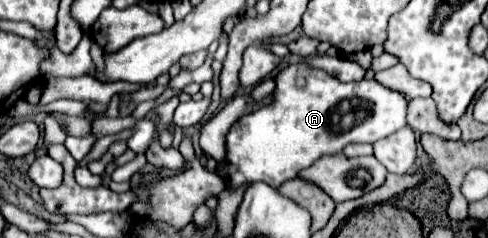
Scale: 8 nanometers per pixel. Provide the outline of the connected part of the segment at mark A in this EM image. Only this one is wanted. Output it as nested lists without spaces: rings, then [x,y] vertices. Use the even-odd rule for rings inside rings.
[[[300,62],[300,64],[290,64],[290,66],[286,66],[284,70],[280,70],[280,72],[274,76],[274,82],[276,82],[276,88],[274,88],[274,102],[268,104],[266,108],[260,108],[258,112],[254,112],[254,114],[250,114],[250,116],[242,116],[242,118],[232,126],[232,130],[230,130],[228,136],[226,136],[228,154],[226,154],[226,160],[220,162],[220,168],[222,168],[222,174],[220,174],[220,176],[226,180],[226,184],[234,184],[234,186],[236,186],[236,184],[263,181],[277,188],[285,181],[296,178],[296,174],[298,174],[302,168],[312,166],[320,156],[326,156],[326,154],[340,154],[340,152],[344,150],[344,146],[346,146],[346,144],[352,144],[352,142],[370,142],[370,144],[372,144],[372,142],[376,142],[376,140],[380,140],[380,138],[390,136],[392,132],[400,130],[402,126],[406,126],[406,104],[408,104],[406,98],[404,98],[402,94],[398,94],[398,92],[394,92],[394,90],[390,90],[390,88],[378,84],[374,78],[372,78],[372,80],[362,78],[362,80],[358,80],[358,82],[348,82],[348,84],[346,84],[346,82],[340,82],[336,76],[330,76],[328,72],[322,72],[320,68],[310,68],[308,64]]]

